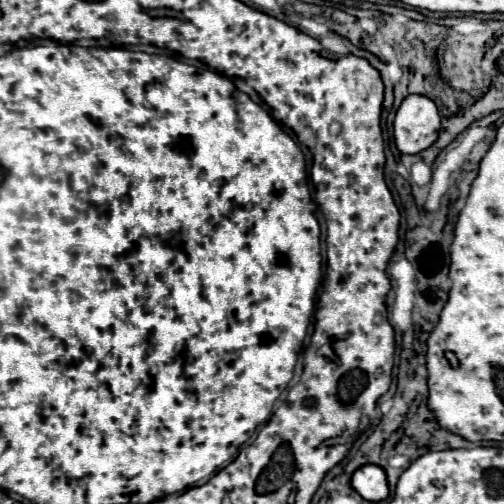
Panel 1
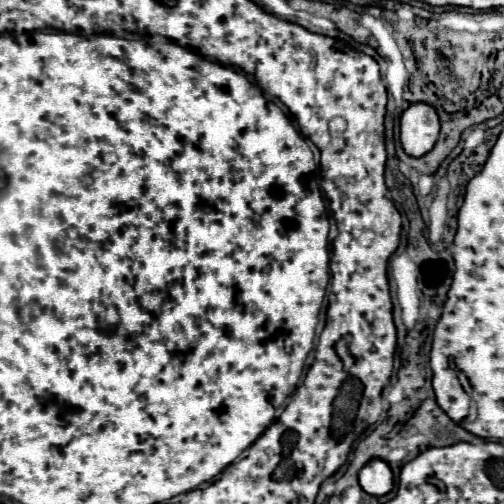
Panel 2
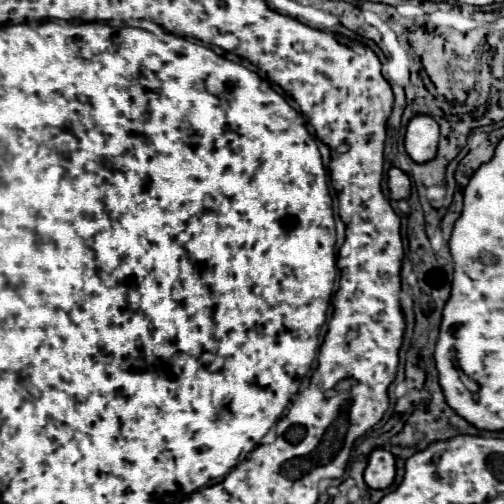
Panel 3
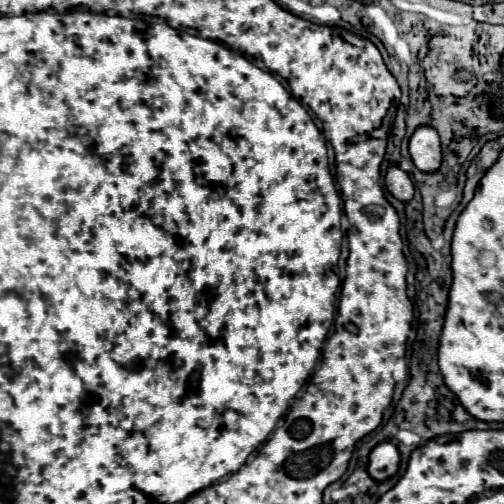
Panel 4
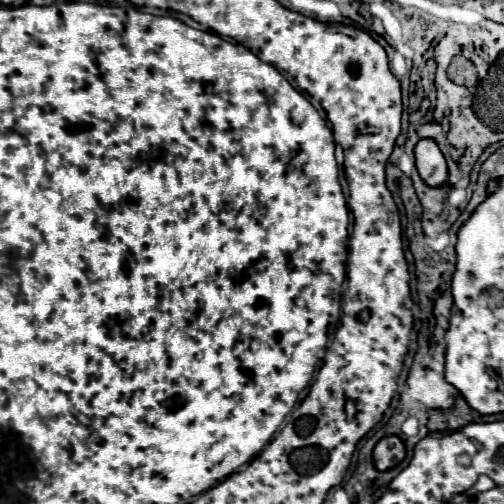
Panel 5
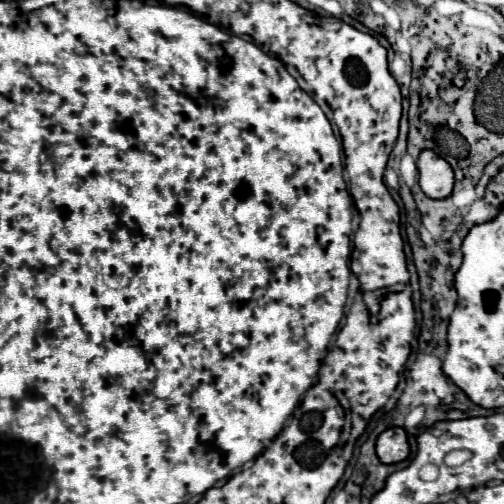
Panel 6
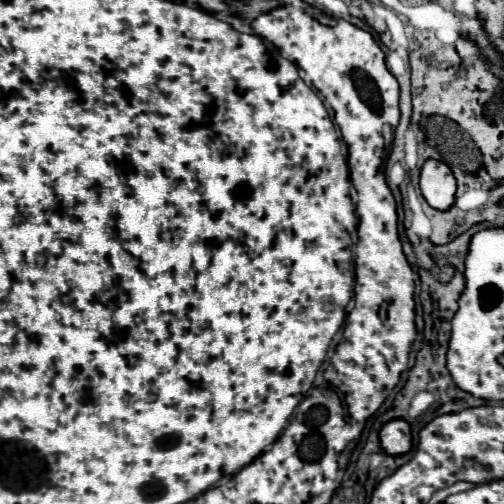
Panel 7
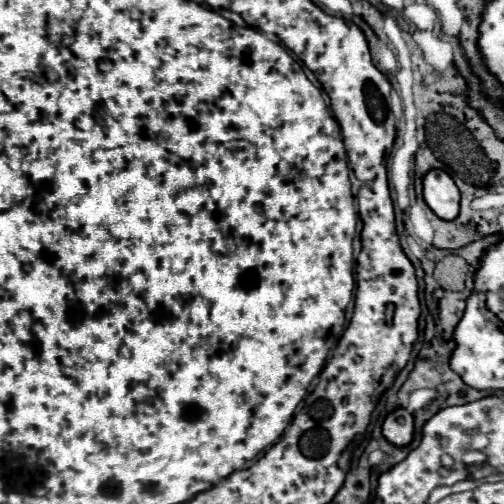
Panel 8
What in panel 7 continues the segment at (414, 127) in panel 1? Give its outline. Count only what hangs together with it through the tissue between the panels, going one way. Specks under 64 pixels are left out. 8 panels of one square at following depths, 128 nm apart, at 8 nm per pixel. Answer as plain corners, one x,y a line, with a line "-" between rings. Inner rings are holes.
428,160
422,166
420,190
432,208
448,210
454,204
456,194
456,180
452,176
452,170
444,162

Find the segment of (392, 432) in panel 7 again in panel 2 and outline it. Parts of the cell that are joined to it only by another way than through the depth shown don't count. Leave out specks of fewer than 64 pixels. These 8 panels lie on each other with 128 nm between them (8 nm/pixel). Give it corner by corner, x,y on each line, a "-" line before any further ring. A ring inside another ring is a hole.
374,458
370,460
362,470
360,470
360,486
372,494
372,496
384,496
392,490
392,484
394,484
394,476
392,476
392,470
390,466
380,460
380,458

